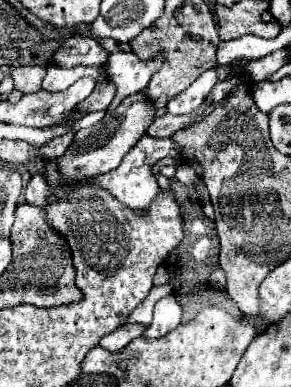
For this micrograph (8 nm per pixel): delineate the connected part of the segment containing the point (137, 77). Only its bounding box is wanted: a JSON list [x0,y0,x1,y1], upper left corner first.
[101,39,163,111]

